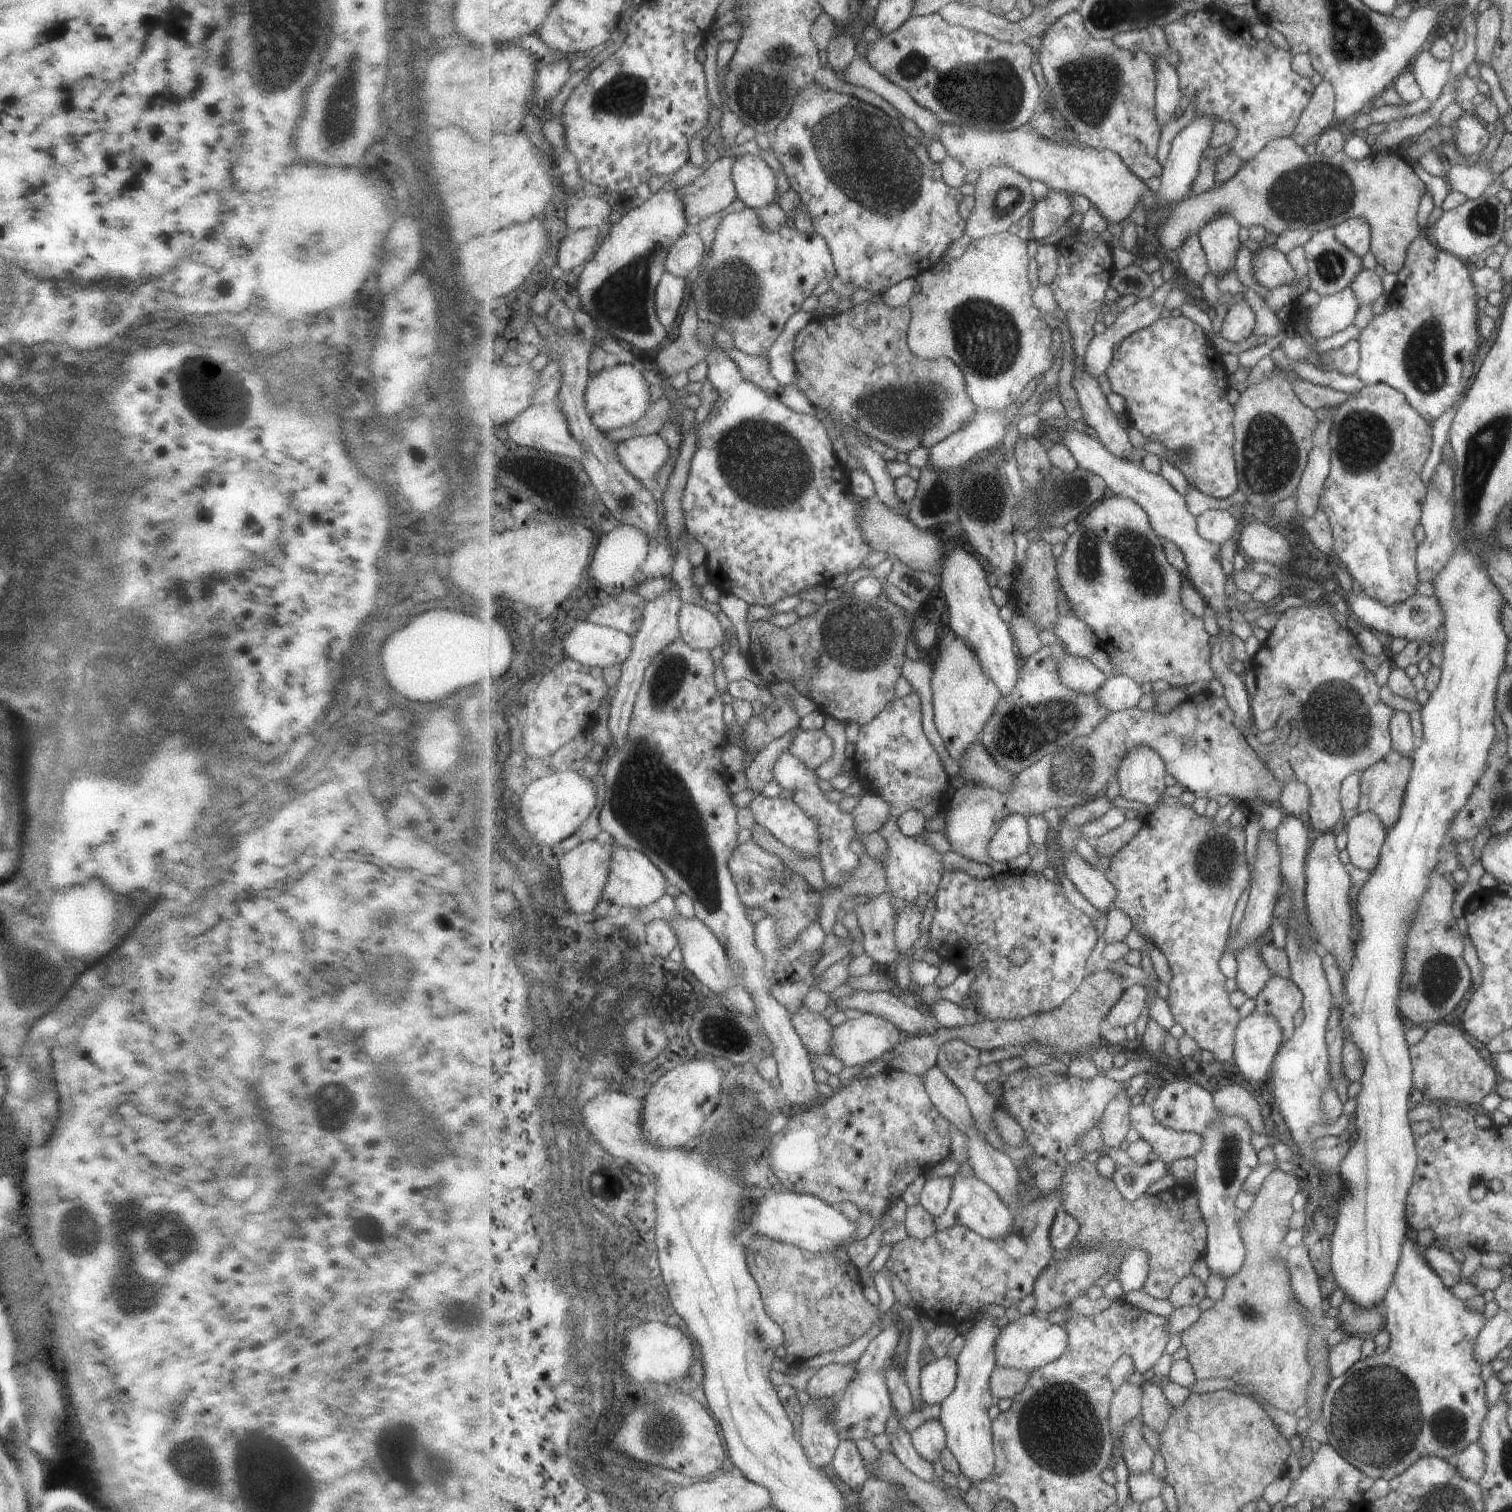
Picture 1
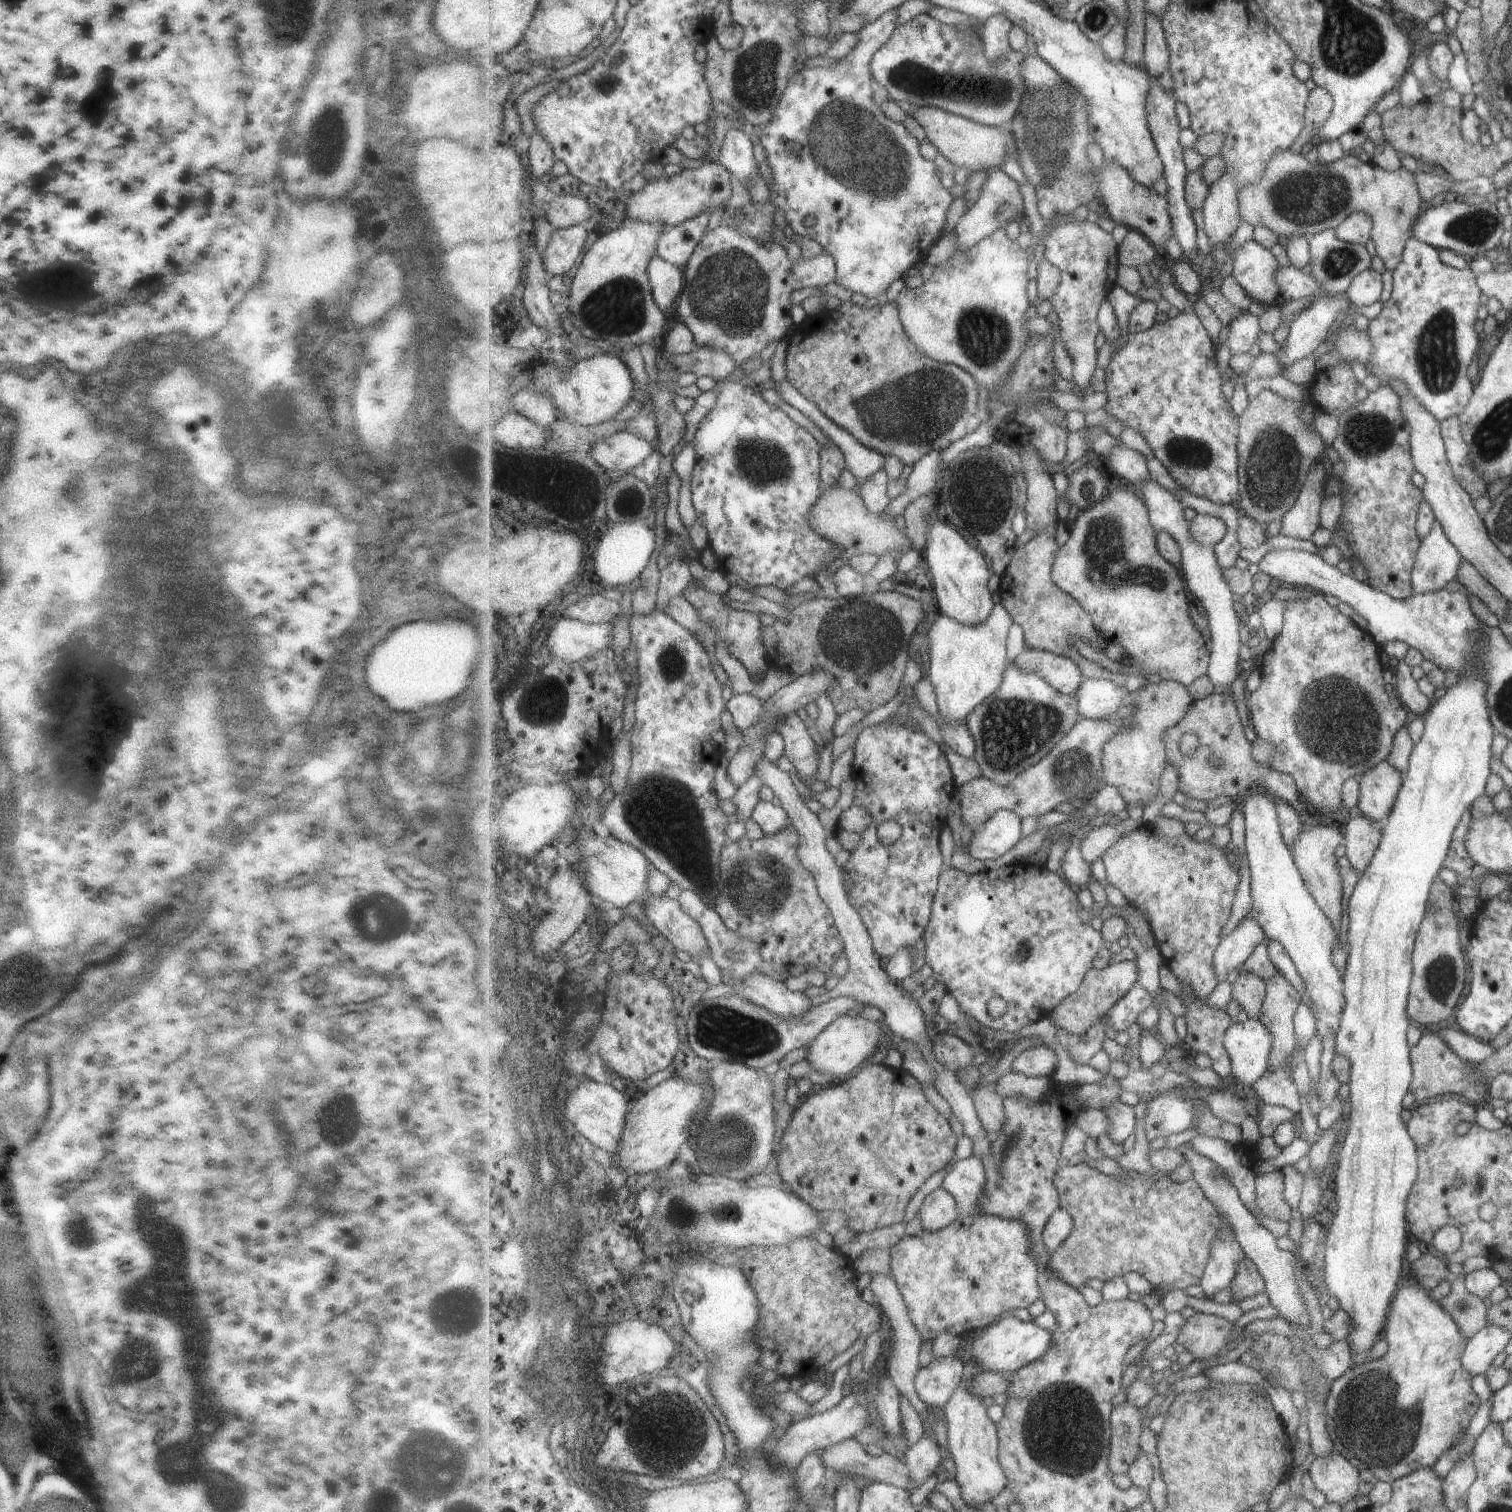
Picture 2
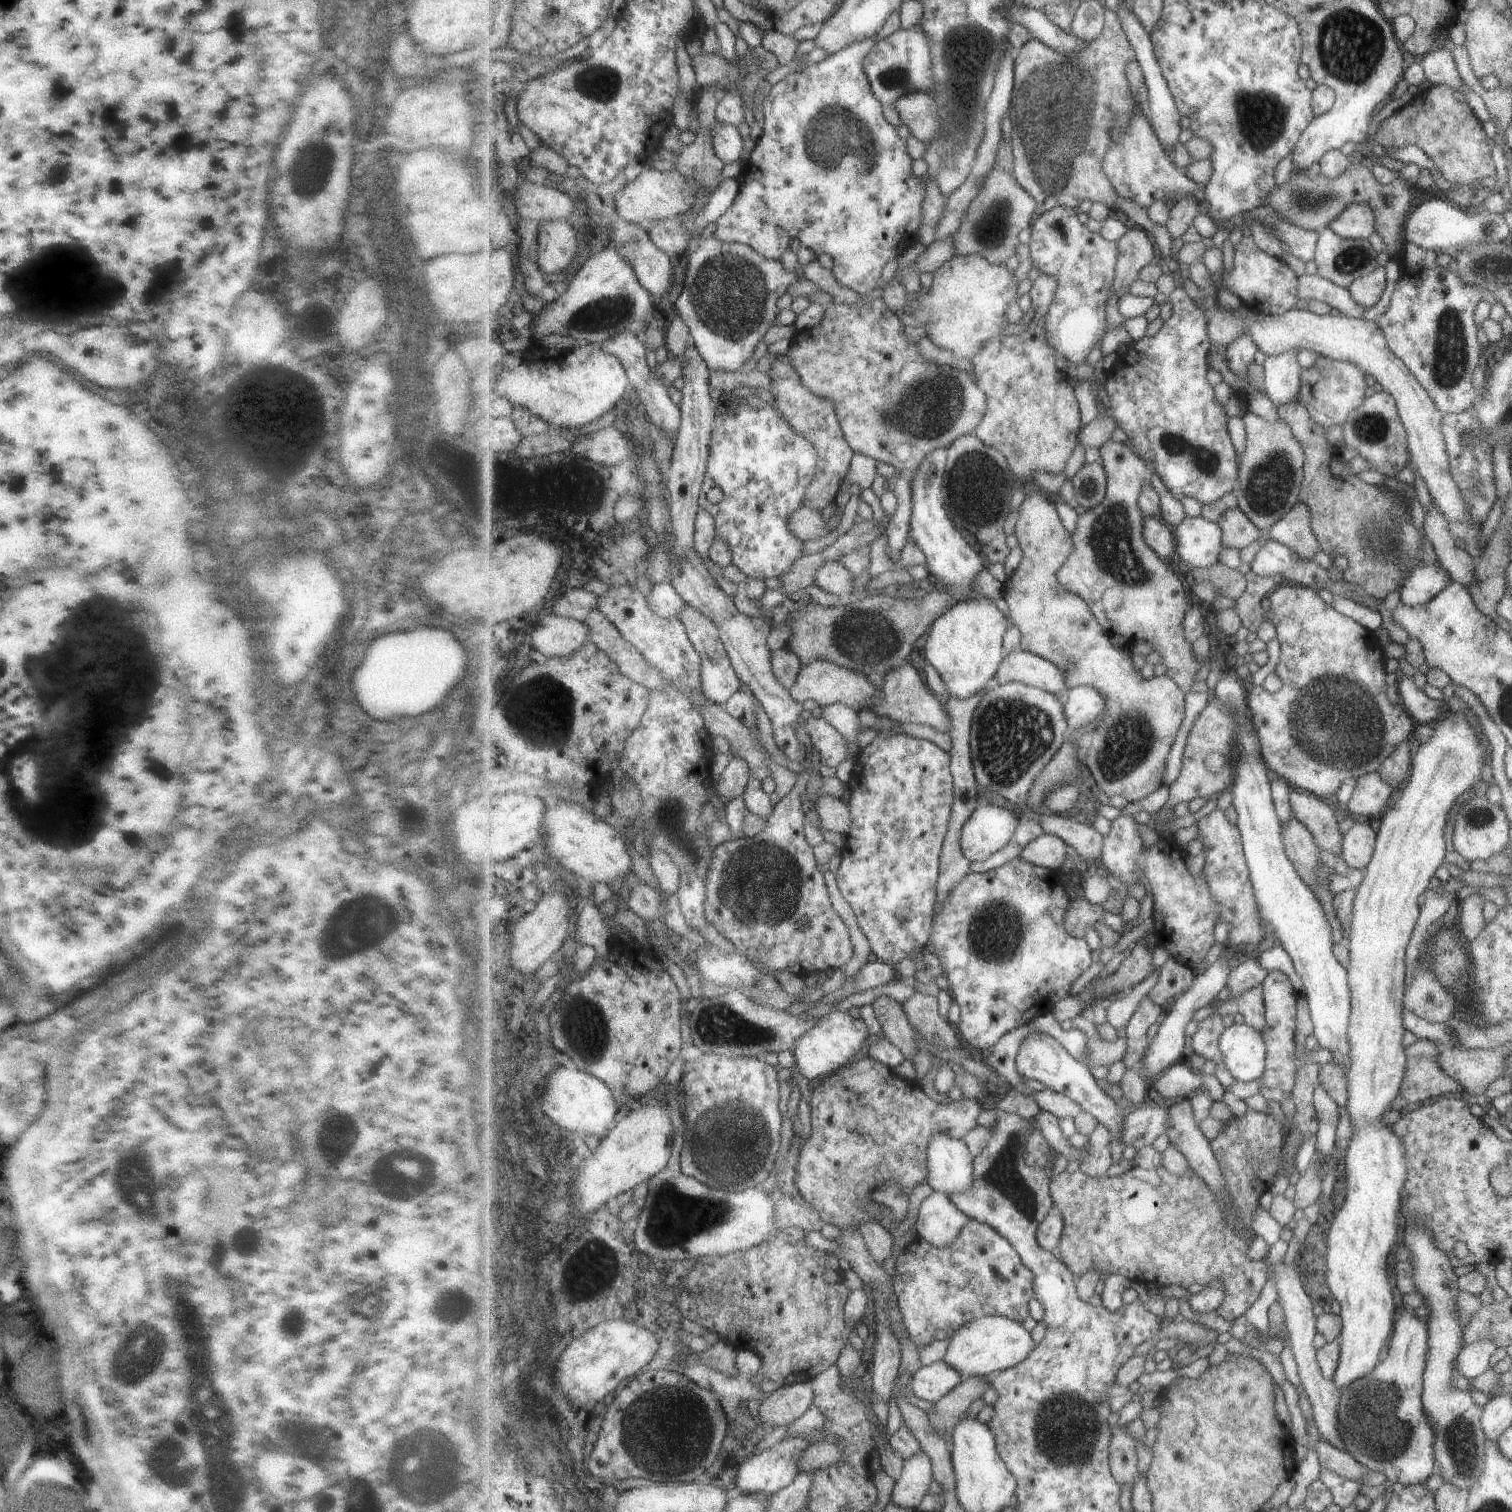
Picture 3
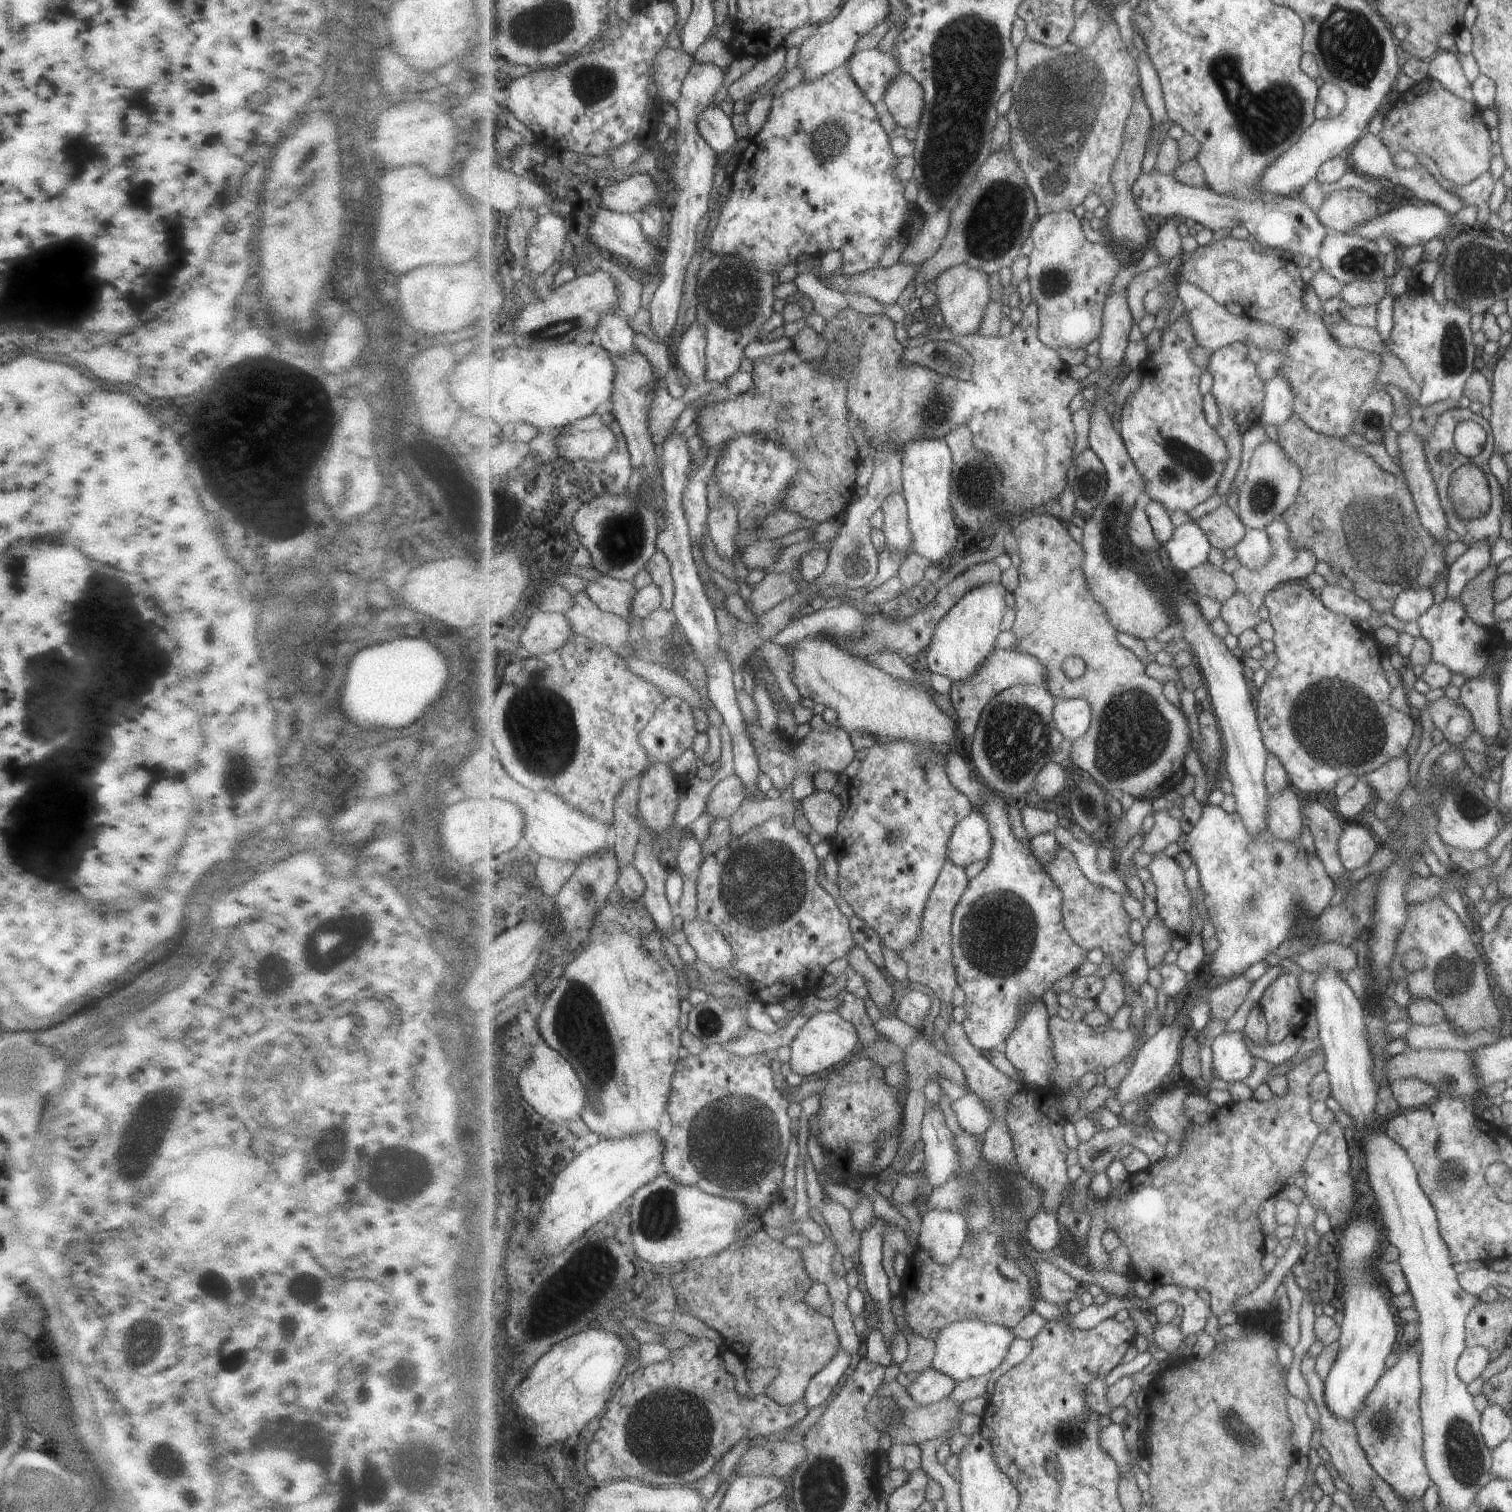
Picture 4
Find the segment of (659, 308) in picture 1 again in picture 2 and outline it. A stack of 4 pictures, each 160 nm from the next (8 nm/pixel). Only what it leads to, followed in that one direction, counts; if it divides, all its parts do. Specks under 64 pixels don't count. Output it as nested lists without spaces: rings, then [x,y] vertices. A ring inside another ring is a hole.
[[[657,256],[649,263],[648,275],[656,303],[663,312],[669,310],[684,289],[681,268]]]

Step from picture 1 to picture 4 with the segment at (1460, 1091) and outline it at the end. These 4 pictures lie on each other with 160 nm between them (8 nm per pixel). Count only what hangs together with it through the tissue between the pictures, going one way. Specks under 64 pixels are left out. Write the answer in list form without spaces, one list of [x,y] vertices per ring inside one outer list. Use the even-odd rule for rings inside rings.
[[[1411,1077],[1392,1080],[1388,1087],[1398,1106],[1406,1109],[1422,1107],[1439,1097],[1436,1088]]]

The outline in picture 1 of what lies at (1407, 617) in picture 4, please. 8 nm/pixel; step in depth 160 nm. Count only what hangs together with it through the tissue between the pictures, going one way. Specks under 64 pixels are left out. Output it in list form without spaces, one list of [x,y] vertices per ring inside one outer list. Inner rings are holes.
[[[1442,459],[1433,470],[1432,476],[1427,482],[1427,496],[1420,508],[1419,523],[1422,526],[1423,536],[1419,546],[1416,547],[1416,579],[1421,582],[1429,582],[1441,571],[1449,557],[1454,553],[1455,542],[1452,532],[1452,490],[1454,468]]]

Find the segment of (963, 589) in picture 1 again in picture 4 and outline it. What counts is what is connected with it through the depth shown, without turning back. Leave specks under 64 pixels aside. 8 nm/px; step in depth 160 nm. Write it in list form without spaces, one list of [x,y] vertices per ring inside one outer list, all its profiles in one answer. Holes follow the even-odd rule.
[[[919,437],[902,448],[902,493],[908,504],[908,525],[915,553],[943,568],[962,534],[952,505],[952,474],[955,468],[952,448],[944,438]]]

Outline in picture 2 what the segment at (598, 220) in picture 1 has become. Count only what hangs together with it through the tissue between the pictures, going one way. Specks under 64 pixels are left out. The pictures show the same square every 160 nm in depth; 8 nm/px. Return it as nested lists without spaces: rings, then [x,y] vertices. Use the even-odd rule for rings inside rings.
[[[556,195],[546,206],[545,218],[555,229],[583,224],[591,218],[591,206],[579,195]]]

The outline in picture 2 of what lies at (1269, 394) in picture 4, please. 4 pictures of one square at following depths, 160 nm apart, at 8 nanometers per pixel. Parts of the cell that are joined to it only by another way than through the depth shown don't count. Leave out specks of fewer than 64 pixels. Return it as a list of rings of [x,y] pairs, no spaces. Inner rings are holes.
[[[1341,294],[1339,296],[1325,295],[1314,299],[1311,306],[1307,307],[1303,312],[1299,314],[1297,318],[1289,323],[1290,332],[1286,342],[1280,347],[1280,349],[1273,353],[1276,362],[1279,367],[1283,369],[1293,366],[1295,362],[1303,360],[1306,356],[1311,353],[1318,353],[1318,348],[1324,343],[1324,341],[1331,336],[1331,328],[1337,320],[1337,316],[1344,312],[1349,314],[1348,318],[1351,318],[1351,302],[1347,296]]]

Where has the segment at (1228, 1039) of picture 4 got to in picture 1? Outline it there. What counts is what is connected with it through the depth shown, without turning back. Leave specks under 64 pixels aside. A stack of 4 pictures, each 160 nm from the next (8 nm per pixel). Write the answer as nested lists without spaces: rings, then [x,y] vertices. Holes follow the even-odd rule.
[[[1255,1010],[1242,1019],[1234,1036],[1234,1062],[1244,1078],[1255,1082],[1265,1080],[1284,1041],[1284,1031],[1274,1015]]]

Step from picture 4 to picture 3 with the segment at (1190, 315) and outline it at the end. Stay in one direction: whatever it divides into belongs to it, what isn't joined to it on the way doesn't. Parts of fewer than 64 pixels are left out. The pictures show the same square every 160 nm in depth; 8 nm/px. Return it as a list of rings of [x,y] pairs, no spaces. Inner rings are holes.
[[[1199,289],[1204,313],[1208,320],[1209,340],[1212,344],[1227,348],[1233,341],[1247,333],[1251,335],[1259,350],[1266,355],[1280,355],[1305,348],[1332,359],[1357,363],[1375,377],[1377,382],[1383,386],[1383,390],[1396,401],[1401,424],[1408,433],[1410,463],[1423,479],[1433,506],[1447,519],[1449,532],[1454,540],[1463,542],[1464,551],[1473,559],[1480,555],[1483,543],[1478,539],[1479,525],[1470,519],[1466,502],[1448,469],[1448,458],[1440,429],[1442,414],[1433,406],[1418,380],[1387,348],[1385,333],[1375,321],[1354,319],[1343,314],[1338,316],[1317,315],[1305,309],[1293,309],[1282,315],[1249,311],[1246,317],[1241,317],[1234,311],[1220,309],[1215,297],[1213,298],[1204,289]]]

